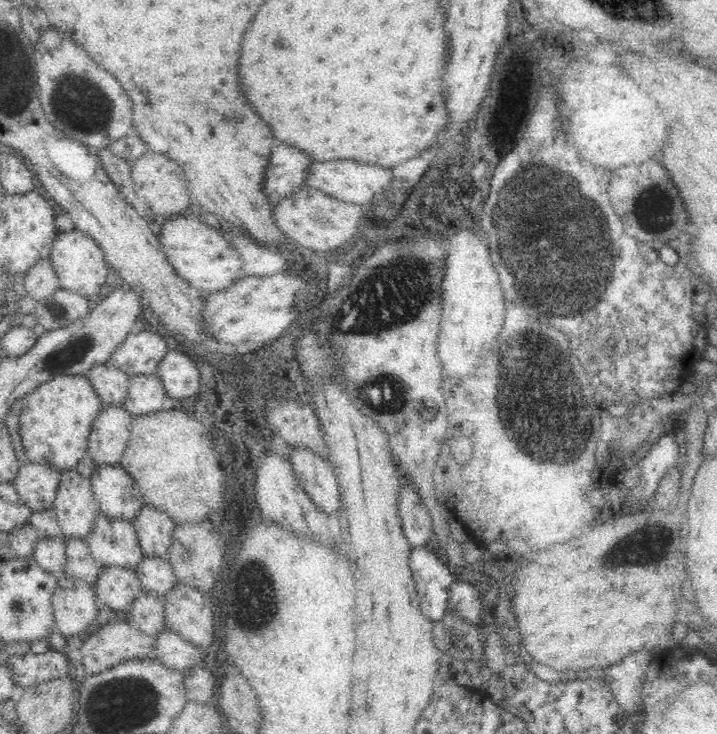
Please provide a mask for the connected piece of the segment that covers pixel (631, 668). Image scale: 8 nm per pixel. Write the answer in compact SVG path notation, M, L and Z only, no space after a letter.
M637 652L625 656L620 663L604 668L600 673L610 683L614 698L625 714L636 715L641 706L641 690L645 681L648 666L652 660L653 652Z

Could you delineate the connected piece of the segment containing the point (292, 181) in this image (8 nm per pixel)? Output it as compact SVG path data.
M292 146L272 148L272 156L263 172L263 192L269 202L277 203L305 184L310 158Z

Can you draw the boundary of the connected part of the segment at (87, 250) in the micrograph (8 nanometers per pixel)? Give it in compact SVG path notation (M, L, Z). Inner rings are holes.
M69 226L61 227L53 240L49 259L58 275L60 289L93 299L94 296L104 294L105 290L100 290L100 288L104 288L104 284L106 286L112 284L112 282L108 282L108 280L112 280L113 274L105 261L104 251L96 244L96 241L80 230ZM106 276L108 276L108 280L106 280Z

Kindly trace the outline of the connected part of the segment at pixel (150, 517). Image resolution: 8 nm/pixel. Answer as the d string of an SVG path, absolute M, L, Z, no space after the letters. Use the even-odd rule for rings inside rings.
M147 503L141 508L140 514L130 521L136 529L145 556L165 558L172 544L172 533L176 522L166 513L158 511Z

